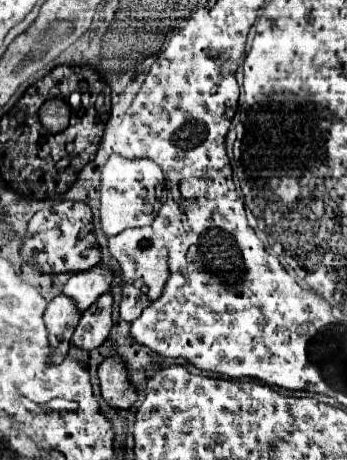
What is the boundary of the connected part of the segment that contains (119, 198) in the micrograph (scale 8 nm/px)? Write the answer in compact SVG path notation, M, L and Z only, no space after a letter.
M111 154L101 174L101 226L107 236L117 236L125 228L147 226L167 202L165 176L161 166L149 158L129 160L121 154Z

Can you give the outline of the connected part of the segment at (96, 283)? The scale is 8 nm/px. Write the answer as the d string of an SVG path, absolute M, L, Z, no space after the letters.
M93 266L83 272L75 272L63 288L63 294L73 298L79 310L87 310L101 294L105 294L113 282L115 272L107 266Z

